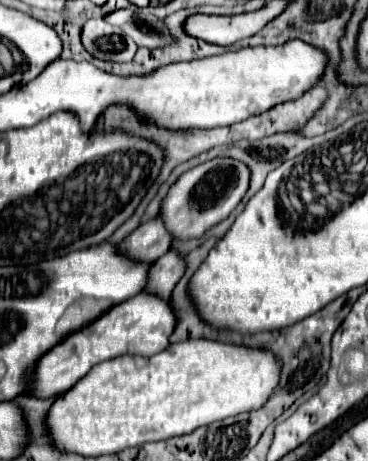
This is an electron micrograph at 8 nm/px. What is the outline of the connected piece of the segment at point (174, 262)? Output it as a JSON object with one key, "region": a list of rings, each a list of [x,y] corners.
{"region":[[[176,249],[168,251],[158,261],[154,261],[154,267],[150,269],[150,279],[148,279],[146,291],[156,291],[164,299],[170,297],[172,289],[186,273],[186,267],[188,267],[188,263],[186,263],[184,255],[180,255]]]}

